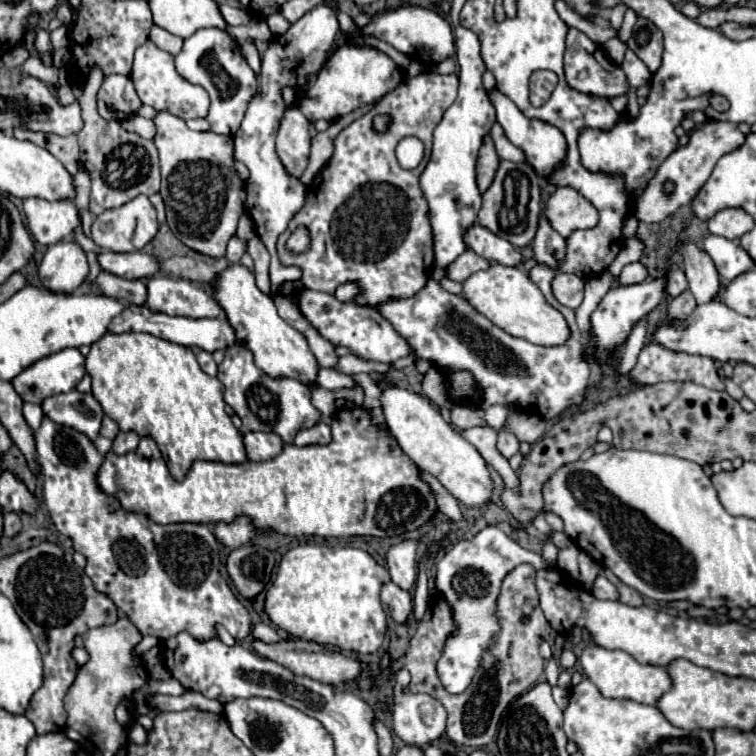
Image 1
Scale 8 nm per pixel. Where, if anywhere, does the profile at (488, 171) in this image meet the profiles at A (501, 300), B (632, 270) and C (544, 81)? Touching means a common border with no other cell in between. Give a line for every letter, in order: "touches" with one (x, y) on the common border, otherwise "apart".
A: apart
B: apart
C: apart

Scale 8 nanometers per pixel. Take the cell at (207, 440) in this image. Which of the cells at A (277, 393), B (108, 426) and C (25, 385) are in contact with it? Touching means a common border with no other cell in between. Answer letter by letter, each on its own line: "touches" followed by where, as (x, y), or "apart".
A: touches (223, 388)
B: touches (113, 419)
C: touches (84, 363)

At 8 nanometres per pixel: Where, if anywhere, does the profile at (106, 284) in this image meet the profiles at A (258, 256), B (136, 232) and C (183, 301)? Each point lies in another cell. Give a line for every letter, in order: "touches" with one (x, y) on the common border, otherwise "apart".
A: apart
B: apart
C: touches (146, 291)

